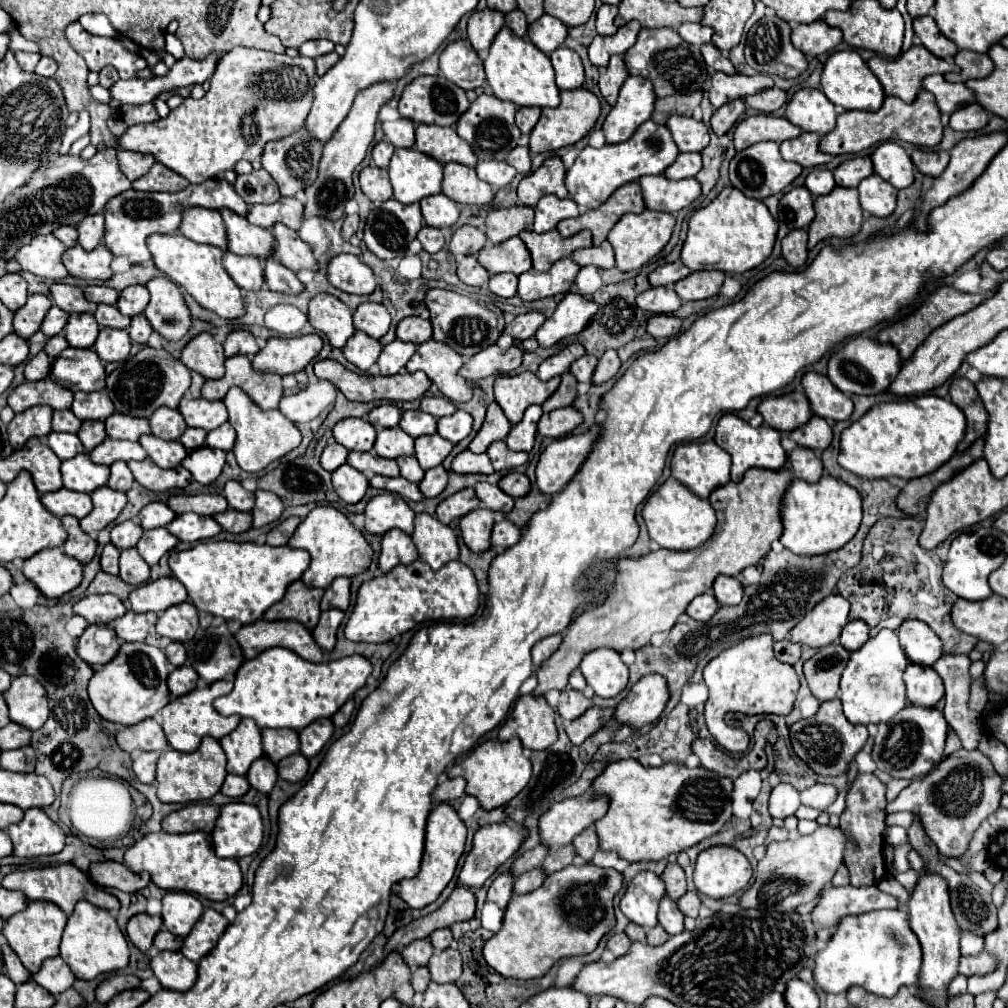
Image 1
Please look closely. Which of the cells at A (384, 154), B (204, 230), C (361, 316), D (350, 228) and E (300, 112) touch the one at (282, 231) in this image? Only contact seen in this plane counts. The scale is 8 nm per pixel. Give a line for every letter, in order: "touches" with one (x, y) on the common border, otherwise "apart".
A: apart
B: apart
C: apart
D: apart
E: apart

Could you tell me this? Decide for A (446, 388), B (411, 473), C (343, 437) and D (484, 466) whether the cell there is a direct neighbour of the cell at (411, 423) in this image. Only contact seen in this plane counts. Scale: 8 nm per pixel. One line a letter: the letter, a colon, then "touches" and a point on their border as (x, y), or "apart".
A: apart
B: apart
C: apart
D: apart

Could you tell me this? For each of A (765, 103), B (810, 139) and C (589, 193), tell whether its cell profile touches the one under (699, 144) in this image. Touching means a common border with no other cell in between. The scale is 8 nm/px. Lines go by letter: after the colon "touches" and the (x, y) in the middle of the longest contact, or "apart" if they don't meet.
A: apart
B: apart
C: touches (672, 137)

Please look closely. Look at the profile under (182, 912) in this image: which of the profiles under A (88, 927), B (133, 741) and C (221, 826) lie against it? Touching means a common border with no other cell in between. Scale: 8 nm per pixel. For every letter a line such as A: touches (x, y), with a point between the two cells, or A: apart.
A: apart
B: apart
C: apart

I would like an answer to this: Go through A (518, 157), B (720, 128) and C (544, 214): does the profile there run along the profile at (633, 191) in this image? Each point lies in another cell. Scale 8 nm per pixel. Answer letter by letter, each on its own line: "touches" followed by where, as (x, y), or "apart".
A: apart
B: apart
C: touches (566, 219)

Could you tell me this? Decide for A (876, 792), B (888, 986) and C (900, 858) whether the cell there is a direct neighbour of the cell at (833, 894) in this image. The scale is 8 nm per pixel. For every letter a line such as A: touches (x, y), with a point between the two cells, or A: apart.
A: touches (862, 885)
B: touches (862, 913)
C: apart

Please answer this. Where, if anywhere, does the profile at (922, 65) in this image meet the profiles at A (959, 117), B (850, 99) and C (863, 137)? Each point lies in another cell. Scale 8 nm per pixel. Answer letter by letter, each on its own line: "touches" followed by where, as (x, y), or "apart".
A: apart
B: touches (877, 79)
C: touches (902, 99)

